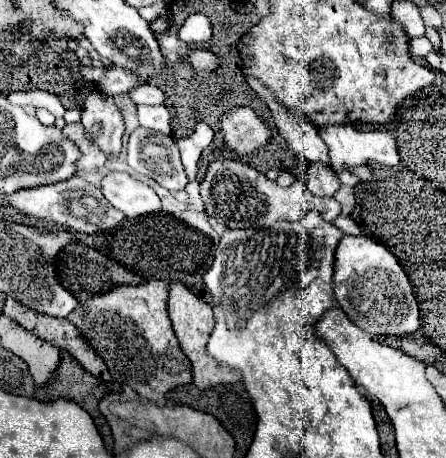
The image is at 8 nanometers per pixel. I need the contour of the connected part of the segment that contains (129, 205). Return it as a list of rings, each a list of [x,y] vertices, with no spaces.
[[[112,171],[104,175],[100,191],[114,209],[122,211],[130,219],[156,213],[162,207],[154,189],[130,177],[128,173]]]

